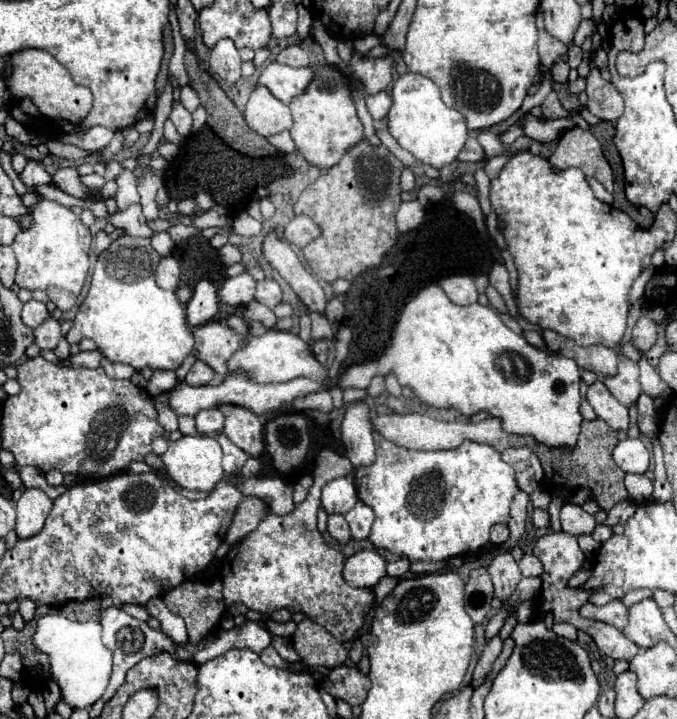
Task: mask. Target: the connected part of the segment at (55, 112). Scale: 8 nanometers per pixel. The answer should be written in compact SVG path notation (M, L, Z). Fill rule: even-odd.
M22 50L12 54L12 76L6 88L6 100L14 98L30 98L38 110L52 120L64 120L70 124L80 124L92 108L92 92L90 88L76 84L70 72L48 52L44 50Z

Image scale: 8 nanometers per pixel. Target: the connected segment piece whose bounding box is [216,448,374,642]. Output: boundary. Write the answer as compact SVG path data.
M330 448L320 450L314 468L316 478L306 500L297 504L290 514L270 514L262 520L254 532L232 547L222 563L224 571L219 568L216 572L228 573L222 577L222 593L228 604L244 602L250 610L262 614L274 614L280 608L288 608L290 612L302 612L324 626L338 642L350 642L356 636L374 604L374 592L370 588L352 588L344 582L342 568L346 558L342 552L328 546L316 528L322 488L338 476L348 476L352 470L354 466L346 456L336 454Z

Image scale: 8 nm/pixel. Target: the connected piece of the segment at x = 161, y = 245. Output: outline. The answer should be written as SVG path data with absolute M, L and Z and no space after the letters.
M160 232L160 234L154 234L154 236L152 236L152 248L154 248L162 258L172 252L172 246L174 246L174 242L172 242L172 238L170 238L166 232Z

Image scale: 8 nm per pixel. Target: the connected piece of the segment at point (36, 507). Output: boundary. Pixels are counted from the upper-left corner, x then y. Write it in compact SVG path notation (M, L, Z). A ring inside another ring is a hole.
M40 488L24 490L16 504L16 534L18 538L30 538L38 534L50 514L52 500Z

